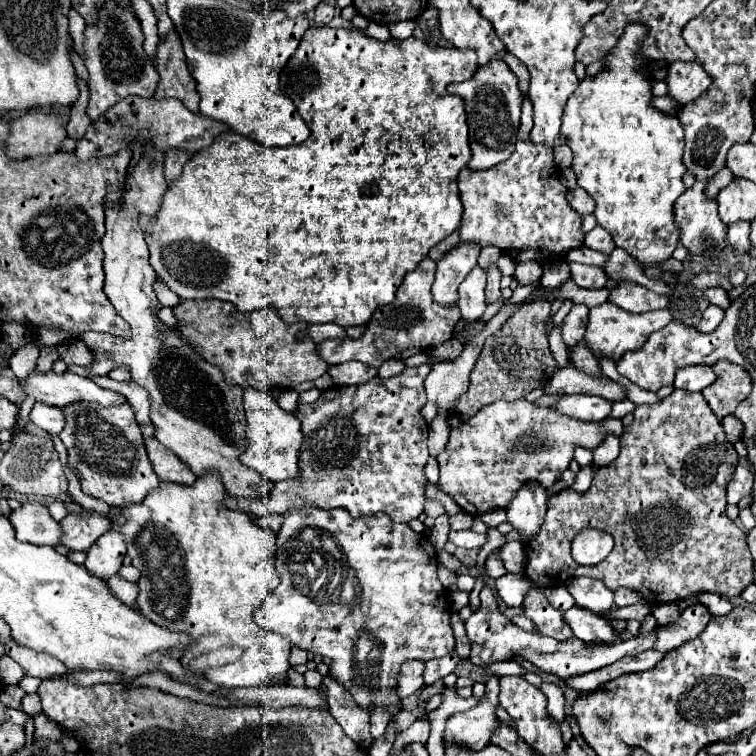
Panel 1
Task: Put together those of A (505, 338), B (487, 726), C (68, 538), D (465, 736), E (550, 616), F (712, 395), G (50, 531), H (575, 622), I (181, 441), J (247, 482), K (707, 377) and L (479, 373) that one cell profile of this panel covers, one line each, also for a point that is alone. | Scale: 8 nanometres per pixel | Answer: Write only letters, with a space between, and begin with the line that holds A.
A L
B D
C
E
F
G
H
I J
K

